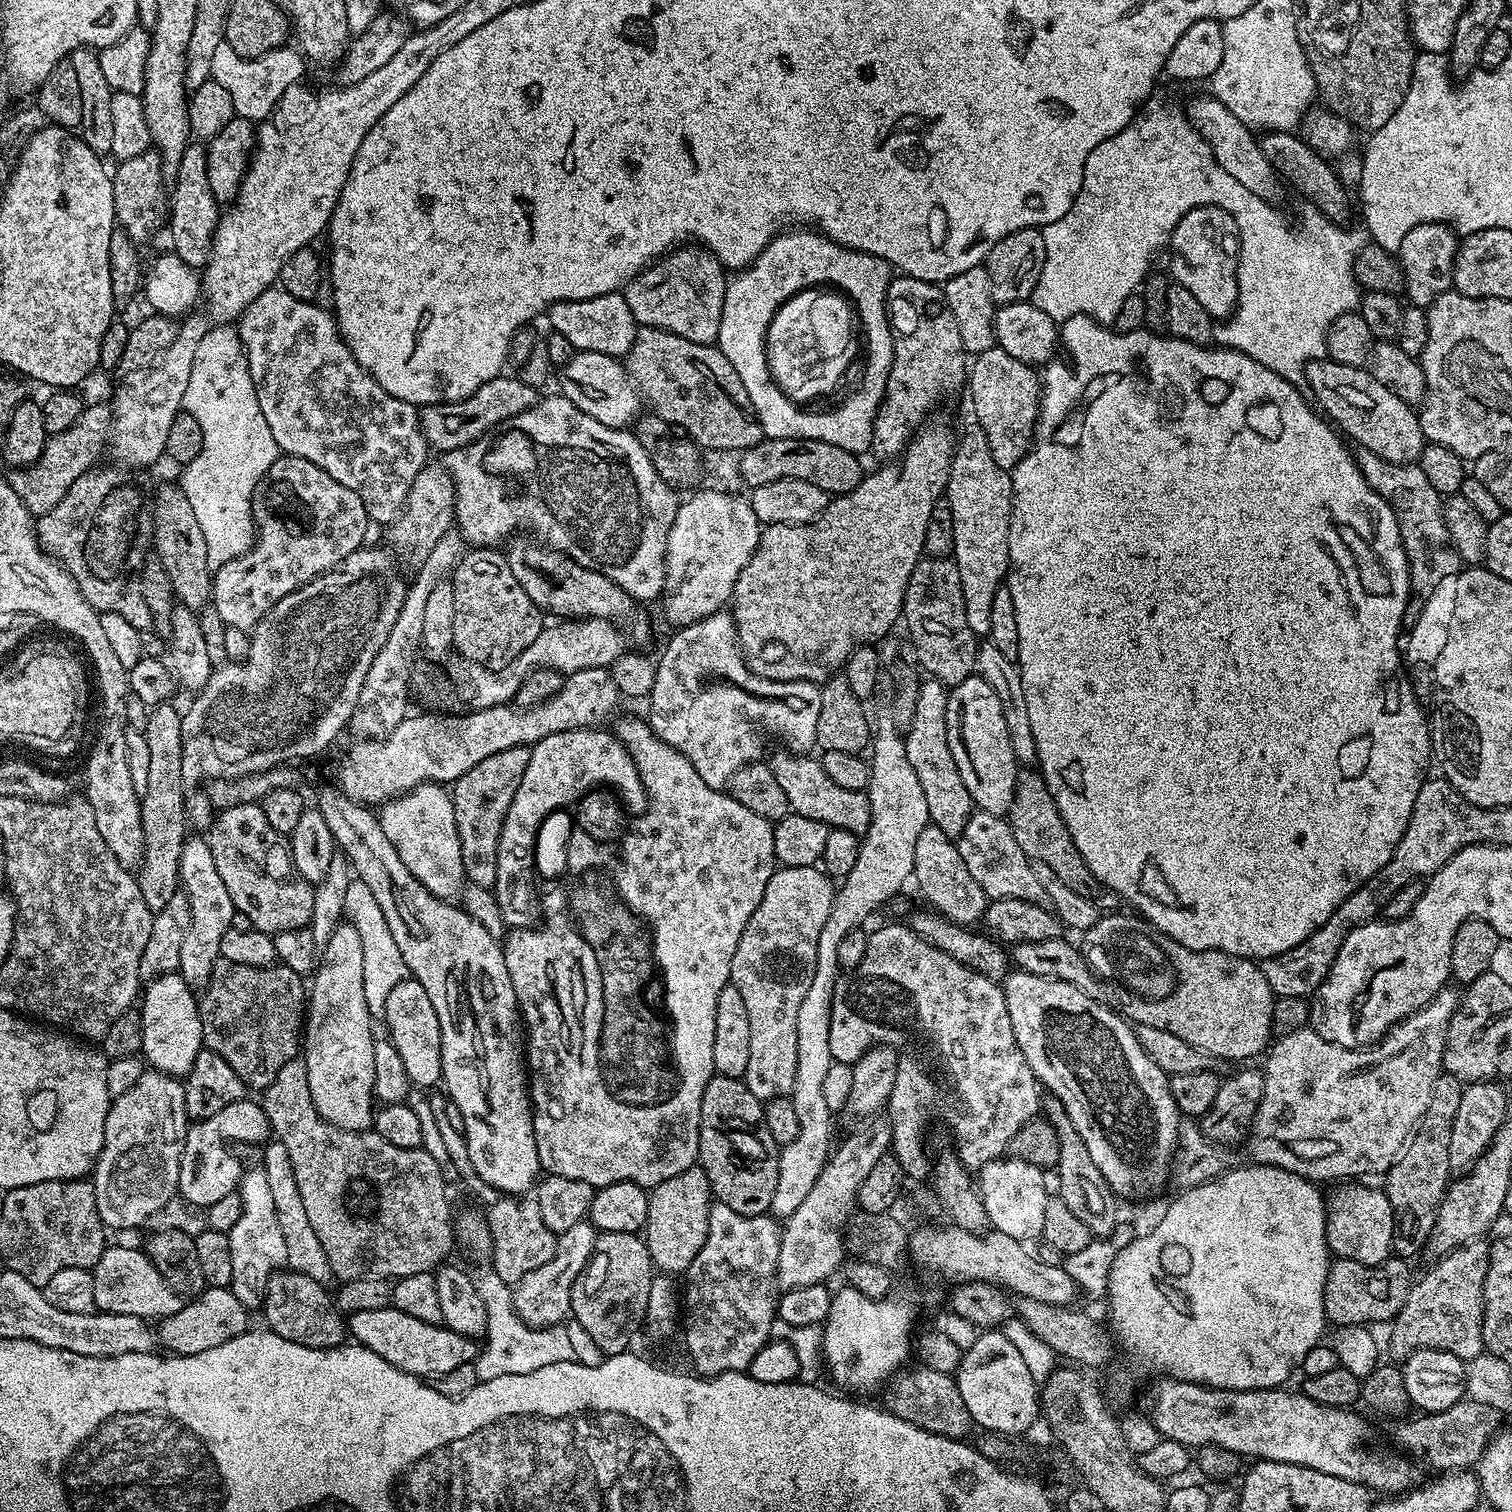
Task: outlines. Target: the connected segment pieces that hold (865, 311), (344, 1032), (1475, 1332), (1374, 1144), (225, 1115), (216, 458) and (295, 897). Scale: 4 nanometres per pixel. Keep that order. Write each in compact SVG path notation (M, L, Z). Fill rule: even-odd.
M816 230L800 231L804 232L785 231L783 234L777 234L765 246L762 254L758 254L753 264L737 271L729 279L726 286L726 298L722 302L716 344L720 352L726 354L726 358L730 358L730 366L738 370L738 378L742 378L742 386L746 386L746 394L750 394L750 406L754 406L758 414L758 422L767 439L810 438L818 442L830 442L830 446L842 446L842 450L864 454L872 447L872 427L876 421L876 412L880 409L880 403L884 397L890 366L894 358L892 327L888 324L886 307L888 286L894 279L894 272L885 260L871 256L869 252L856 252L853 248L843 248L842 245L835 244L833 240L829 240L827 236ZM813 286L831 286L843 293L854 305L855 311L863 314L864 324L868 324L868 340L872 340L872 360L868 363L868 376L859 385L861 388L841 408L832 408L829 412L803 412L805 409L793 404L776 385L772 374L768 372L765 340L771 320L779 308L796 292L811 289Z
M339 923L330 935L330 940L322 947L322 960L323 963L315 969L310 980L310 995L306 1000L306 1019L302 1033L302 1059L308 1071L310 1098L326 1122L351 1132L362 1132L371 1129L374 1124L376 1040L372 1036L374 1018L366 1006L366 994L362 990L362 938L359 937L358 930L354 930L350 923Z
M1483 1239L1471 1240L1456 1248L1453 1252L1447 1252L1435 1261L1436 1264L1420 1281L1413 1283L1408 1289L1408 1297L1398 1310L1398 1314L1390 1321L1392 1333L1388 1340L1392 1343L1392 1352L1399 1358L1407 1358L1412 1352L1420 1348L1433 1348L1438 1351L1446 1351L1456 1355L1463 1362L1472 1360L1476 1355L1485 1351L1482 1338L1482 1318L1484 1317L1484 1279L1488 1269L1489 1245Z
M1452 986L1441 988L1434 1000L1394 1025L1371 1046L1343 1048L1323 1040L1311 1027L1279 1037L1267 1049L1268 1061L1262 1064L1264 1093L1246 1137L1247 1159L1253 1164L1269 1164L1305 1176L1313 1182L1344 1182L1349 1178L1379 1177L1387 1173L1424 1116L1430 1090L1434 1090L1434 1082L1442 1074L1444 1038L1448 1034L1448 1023L1460 1005L1460 996L1455 990Z
M251 1098L230 1102L218 1114L205 1120L197 1120L184 1135L184 1149L180 1159L179 1195L194 1202L202 1209L208 1209L226 1194L237 1191L240 1186L242 1167L240 1160L227 1148L227 1144L263 1145L269 1139L270 1129L263 1107Z
M209 327L202 342L198 342L182 408L194 414L194 418L198 418L198 426L202 426L202 454L198 454L194 462L183 465L181 472L184 473L178 477L178 483L186 498L190 498L190 507L198 518L198 526L202 526L208 567L215 570L226 562L238 559L252 547L252 495L278 455L274 434L270 434L270 426L266 426L266 418L262 418L262 406L258 406L256 387L250 378L244 347L240 345L240 333L235 327Z
M259 803L239 804L217 811L206 839L232 905L250 918L255 931L275 934L309 927L314 907L313 885L296 872L289 841L266 822L266 814L262 814Z

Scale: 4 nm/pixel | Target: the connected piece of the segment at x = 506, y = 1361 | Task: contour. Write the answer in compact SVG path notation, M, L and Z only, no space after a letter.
M486 1303L488 1330L483 1341L485 1344L482 1344L474 1361L481 1382L502 1378L502 1374L530 1374L534 1370L542 1370L542 1366L573 1359L570 1341L563 1326L535 1328L526 1323L515 1308L504 1304Z

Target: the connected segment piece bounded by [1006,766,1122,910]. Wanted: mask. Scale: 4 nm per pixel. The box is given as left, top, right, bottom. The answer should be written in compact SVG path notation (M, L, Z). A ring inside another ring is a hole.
M1024 766L1016 773L1016 789L1014 802L1006 817L1008 825L1014 830L1014 838L1018 838L1018 846L1022 846L1022 854L1026 854L1032 862L1042 862L1054 873L1058 882L1070 886L1074 894L1082 894L1082 898L1090 898L1104 910L1116 910L1122 901L1115 892L1106 891L1103 884L1098 883L1094 874L1090 874L1090 866L1078 854L1078 846L1074 846L1074 838L1070 838L1070 830L1066 830L1066 822L1062 822L1062 814L1046 786L1044 777L1032 766Z

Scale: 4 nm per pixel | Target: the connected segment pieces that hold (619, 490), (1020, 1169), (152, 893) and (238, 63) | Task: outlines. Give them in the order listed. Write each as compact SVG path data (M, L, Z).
M562 394L555 395L548 396L545 400L544 397L537 399L536 404L530 406L530 410L510 418L505 424L489 432L487 436L479 436L474 442L447 453L446 471L452 475L452 481L456 487L455 527L469 545L477 548L490 548L503 545L516 532L514 530L519 524L525 524L526 527L533 528L538 535L548 539L545 540L547 547L568 555L570 559L580 563L582 567L588 567L590 570L597 571L598 574L612 579L636 602L652 600L656 595L657 599L664 590L664 555L666 554L666 542L670 538L670 526L674 526L674 518L676 517L677 493L655 472L654 465L650 462L646 450L636 441L631 431L602 426L602 422L598 422L594 418L590 418L590 414L578 410L578 406L574 406L574 402L570 402Z
M997 1158L978 1172L978 1191L986 1206L989 1225L1002 1234L1021 1242L1037 1239L1046 1218L1046 1202L1050 1192L1043 1188L1045 1169L1011 1158Z
M172 702L155 705L148 713L146 728L143 730L146 738L146 747L150 749L150 767L146 773L146 790L140 797L140 813L142 814L142 834L144 835L144 856L135 873L138 890L142 890L142 898L146 906L155 914L170 902L181 891L180 859L186 839L186 817L184 802L186 799L186 785L182 778L182 722L180 721L181 709L176 709Z
M228 43L216 47L213 60L210 61L211 79L225 87L230 93L230 102L234 102L236 116L253 122L263 122L271 116L282 94L291 84L297 83L304 72L306 60L295 47L281 46L263 52L260 56L240 56L238 50Z

